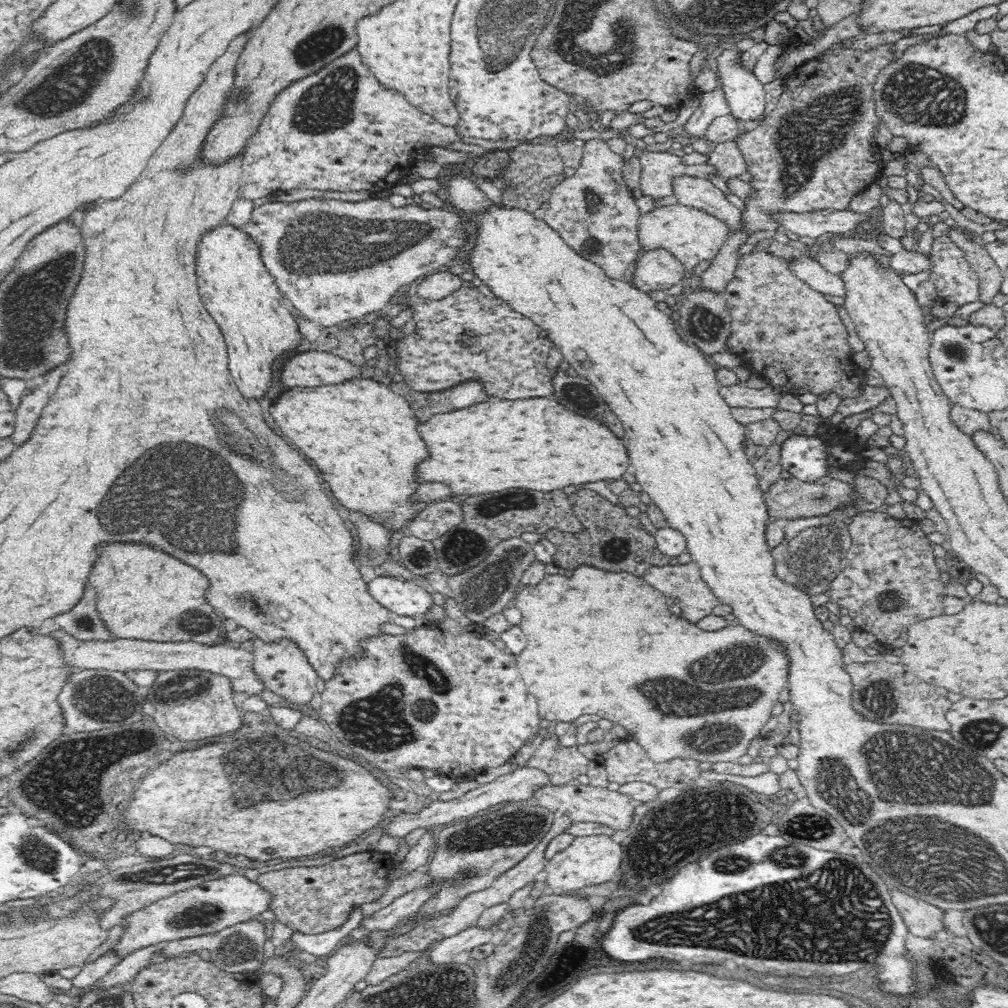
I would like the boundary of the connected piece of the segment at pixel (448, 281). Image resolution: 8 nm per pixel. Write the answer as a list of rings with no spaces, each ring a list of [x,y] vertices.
[[[443,269],[418,280],[412,286],[412,290],[417,298],[442,300],[461,286],[462,279],[458,275],[448,273],[446,269]]]

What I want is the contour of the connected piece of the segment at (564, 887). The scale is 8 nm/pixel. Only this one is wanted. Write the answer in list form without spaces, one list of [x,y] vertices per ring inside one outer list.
[[[592,835],[576,837],[568,848],[555,854],[546,861],[546,880],[544,884],[556,892],[574,892],[585,886],[594,886],[608,881],[616,880],[621,865],[621,844],[612,840],[611,836]]]

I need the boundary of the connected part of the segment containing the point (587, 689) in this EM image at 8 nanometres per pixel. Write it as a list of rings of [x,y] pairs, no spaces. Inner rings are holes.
[[[582,564],[573,569],[570,577],[559,573],[546,573],[546,576],[538,584],[521,586],[515,595],[512,606],[522,613],[519,628],[523,631],[527,642],[526,648],[516,655],[516,663],[522,675],[522,680],[526,683],[529,691],[540,700],[540,704],[537,704],[538,710],[540,710],[539,717],[558,724],[560,722],[571,723],[575,718],[584,716],[584,714],[597,714],[602,719],[608,719],[614,725],[620,725],[624,731],[630,733],[629,736],[632,736],[634,741],[644,747],[652,760],[658,762],[666,762],[672,759],[697,760],[700,764],[706,761],[709,763],[736,762],[738,758],[747,754],[750,742],[756,736],[762,736],[762,726],[770,724],[774,704],[778,704],[778,696],[782,696],[782,690],[787,688],[786,678],[789,675],[790,658],[784,652],[786,650],[785,644],[784,646],[778,644],[778,640],[772,642],[769,636],[751,632],[744,629],[740,624],[726,626],[718,631],[704,631],[698,628],[697,624],[684,619],[682,614],[676,616],[670,612],[669,606],[666,604],[666,597],[662,592],[650,586],[643,577],[634,576],[626,571],[608,572],[594,566]],[[666,678],[684,680],[684,696],[676,694],[678,692],[676,690],[678,682],[670,682],[670,688],[668,688]]]

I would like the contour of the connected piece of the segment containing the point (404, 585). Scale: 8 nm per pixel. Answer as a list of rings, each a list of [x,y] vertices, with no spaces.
[[[372,577],[367,590],[393,616],[423,617],[433,604],[425,584],[406,578]]]

